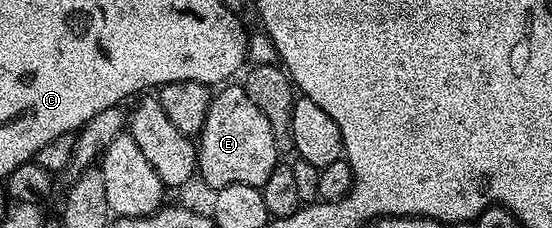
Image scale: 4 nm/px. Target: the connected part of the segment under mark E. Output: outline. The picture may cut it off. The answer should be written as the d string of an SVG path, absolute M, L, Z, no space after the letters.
M224 85L213 94L212 104L206 113L206 125L198 136L196 165L198 179L218 192L226 185L250 185L263 188L266 177L278 165L278 152L270 121L262 109L250 101L243 86Z

